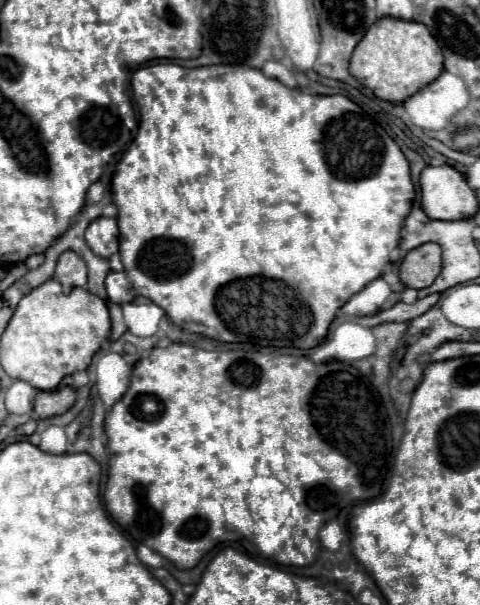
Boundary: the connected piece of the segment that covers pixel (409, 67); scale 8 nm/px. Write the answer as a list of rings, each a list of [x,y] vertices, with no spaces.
[[[381,17],[367,29],[363,39],[357,43],[349,63],[349,73],[359,83],[373,89],[379,99],[393,103],[411,97],[417,93],[417,89],[421,89],[421,85],[433,81],[441,71],[443,53],[429,29],[421,23],[393,17]]]

